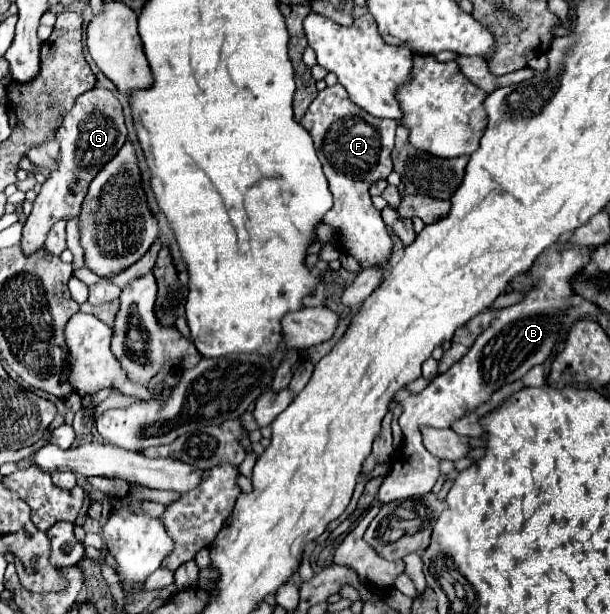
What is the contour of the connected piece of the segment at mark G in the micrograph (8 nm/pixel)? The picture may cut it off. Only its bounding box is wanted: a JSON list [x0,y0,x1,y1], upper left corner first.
[21,88,127,254]

